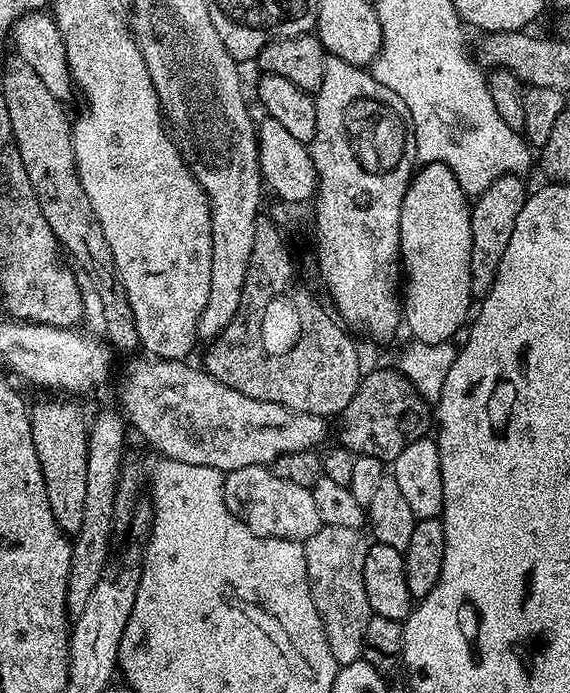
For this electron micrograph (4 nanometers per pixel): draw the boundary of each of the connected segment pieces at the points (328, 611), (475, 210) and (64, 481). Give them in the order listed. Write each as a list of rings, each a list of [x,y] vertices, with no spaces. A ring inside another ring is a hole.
[[[326,524],[308,540],[303,541],[308,585],[312,587],[314,606],[322,618],[326,642],[337,665],[349,664],[363,657],[366,622],[370,622],[372,617],[362,578],[369,546],[369,541],[366,536],[364,540],[363,535],[365,536],[365,533],[359,528],[349,530],[347,526]]]
[[[505,174],[499,176],[482,195],[475,197],[471,205],[472,217],[470,218],[470,234],[472,245],[470,246],[470,270],[472,271],[472,295],[483,298],[490,290],[494,278],[498,274],[498,262],[502,262],[502,254],[506,254],[506,246],[510,246],[510,234],[514,234],[514,222],[518,222],[518,214],[522,210],[525,200],[528,199],[529,189],[524,189],[524,184],[519,175]]]
[[[64,398],[68,400],[40,400],[30,408],[32,418],[32,441],[34,442],[34,450],[38,454],[38,462],[42,466],[42,478],[46,482],[46,498],[50,502],[50,514],[54,514],[54,522],[60,527],[61,532],[65,534],[74,534],[78,530],[82,530],[82,518],[86,515],[86,458],[88,457],[88,429],[86,416],[84,420],[84,412],[75,404],[75,399]]]

